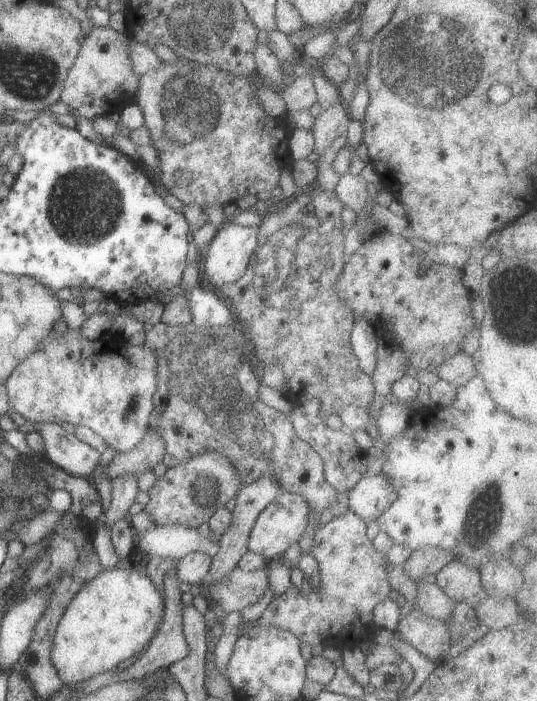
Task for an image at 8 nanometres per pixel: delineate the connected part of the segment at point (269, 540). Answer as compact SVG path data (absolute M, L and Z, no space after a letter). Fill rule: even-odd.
M294 492L280 493L258 515L248 539L248 551L259 554L268 560L282 559L286 550L303 538L309 525L309 505L304 496Z

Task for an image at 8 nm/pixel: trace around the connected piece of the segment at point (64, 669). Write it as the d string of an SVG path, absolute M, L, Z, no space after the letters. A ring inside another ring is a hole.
M129 564L112 570L103 570L74 594L56 626L51 660L63 684L82 683L103 672L111 673L122 660L128 660L138 654L152 640L152 636L161 625L164 613L162 594L156 590L156 586L145 572Z

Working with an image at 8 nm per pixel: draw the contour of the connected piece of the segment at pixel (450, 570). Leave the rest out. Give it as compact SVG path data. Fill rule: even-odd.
M458 559L450 561L435 574L439 589L456 603L464 603L476 608L481 600L488 597L486 588L480 581L479 570L466 566Z

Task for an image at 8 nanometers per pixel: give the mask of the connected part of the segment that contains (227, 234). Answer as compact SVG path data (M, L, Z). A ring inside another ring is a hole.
M226 219L218 228L216 236L208 244L208 252L204 261L204 271L202 281L208 284L213 290L217 291L224 285L236 282L244 273L247 272L251 262L252 251L258 244L259 227L243 227L231 219Z

